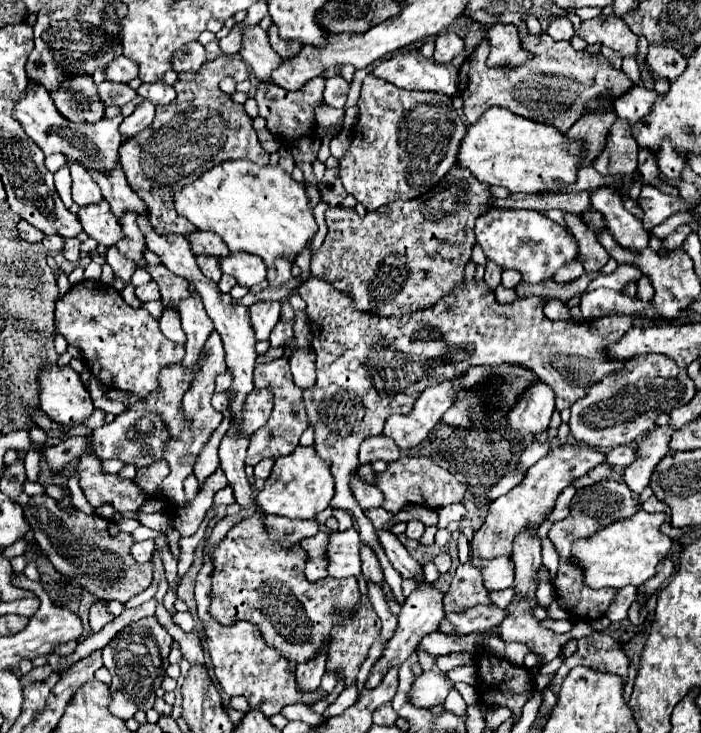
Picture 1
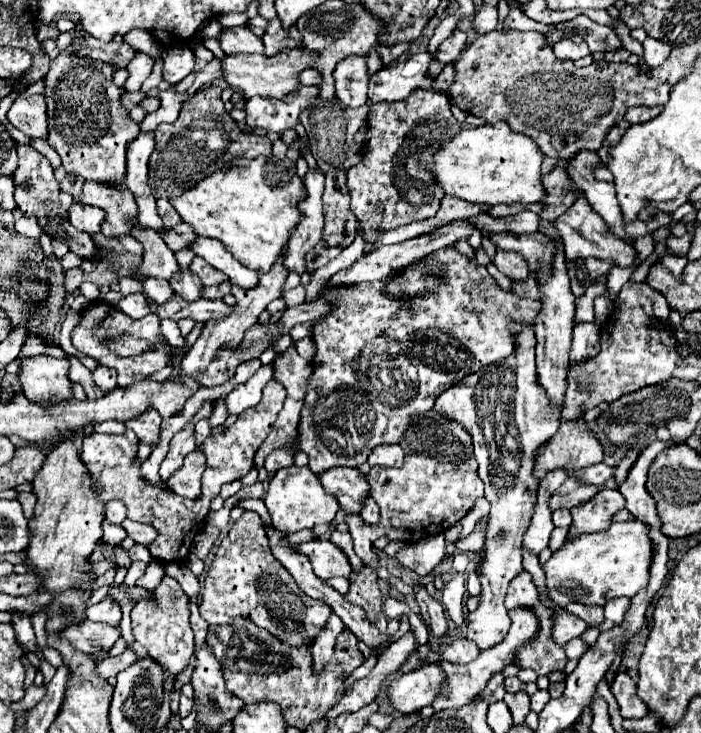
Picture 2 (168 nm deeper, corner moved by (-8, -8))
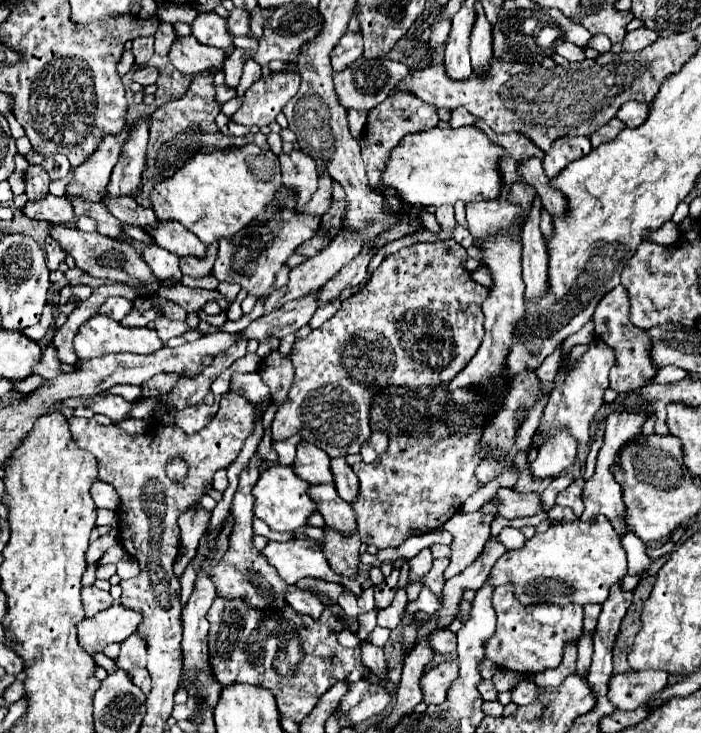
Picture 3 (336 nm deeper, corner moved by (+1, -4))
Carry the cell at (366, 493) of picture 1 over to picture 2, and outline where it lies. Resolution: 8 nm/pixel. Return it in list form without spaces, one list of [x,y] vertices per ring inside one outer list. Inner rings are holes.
[[[333,467],[331,471],[319,473],[319,481],[321,481],[323,489],[339,501],[343,511],[361,511],[363,499],[369,495],[369,483],[367,483],[365,475],[359,473],[357,469],[351,469],[351,467]]]

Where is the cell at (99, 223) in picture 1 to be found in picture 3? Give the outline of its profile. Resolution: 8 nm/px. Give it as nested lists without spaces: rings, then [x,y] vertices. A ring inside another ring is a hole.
[[[46,195],[42,201],[28,201],[24,207],[24,213],[30,219],[48,221],[54,225],[78,219],[70,201],[66,197],[54,197],[54,195]]]

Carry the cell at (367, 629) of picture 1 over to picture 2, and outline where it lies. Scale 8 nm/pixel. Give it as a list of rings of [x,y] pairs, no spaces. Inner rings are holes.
[[[363,565],[359,571],[353,571],[349,581],[351,589],[345,595],[345,599],[349,603],[363,607],[365,613],[369,615],[369,621],[375,623],[377,615],[383,611],[383,597],[377,585],[377,573],[369,565]]]

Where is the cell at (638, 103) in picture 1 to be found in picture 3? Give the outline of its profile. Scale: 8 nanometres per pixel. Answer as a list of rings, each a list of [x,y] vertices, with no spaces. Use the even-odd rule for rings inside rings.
[[[628,101],[620,107],[620,111],[616,113],[616,117],[620,117],[626,127],[638,127],[646,121],[648,117],[648,105],[646,103],[636,103],[636,101]]]

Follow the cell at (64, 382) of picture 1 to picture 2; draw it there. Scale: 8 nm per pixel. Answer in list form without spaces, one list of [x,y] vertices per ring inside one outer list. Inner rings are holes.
[[[49,355],[21,357],[19,383],[29,401],[53,405],[57,401],[73,399],[73,385],[67,377],[69,361]]]

